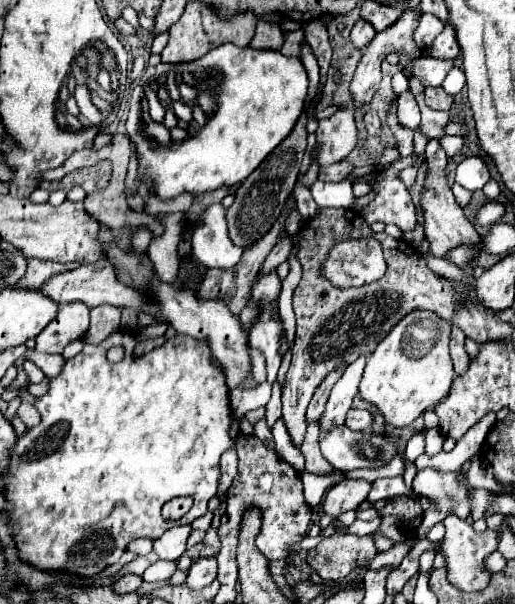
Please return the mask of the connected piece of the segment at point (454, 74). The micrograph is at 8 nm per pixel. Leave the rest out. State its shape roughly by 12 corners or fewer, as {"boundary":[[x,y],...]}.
{"boundary":[[457,67],[447,73],[443,87],[457,95],[465,85],[465,75]]}

